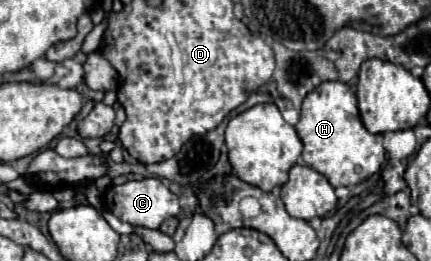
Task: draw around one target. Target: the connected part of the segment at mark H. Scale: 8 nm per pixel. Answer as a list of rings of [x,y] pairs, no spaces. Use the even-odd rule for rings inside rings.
[[[324,81],[320,87],[316,87],[316,91],[306,95],[296,131],[304,145],[304,163],[322,173],[332,187],[358,185],[374,175],[386,159],[382,135],[374,135],[362,125],[356,93],[342,81]]]

